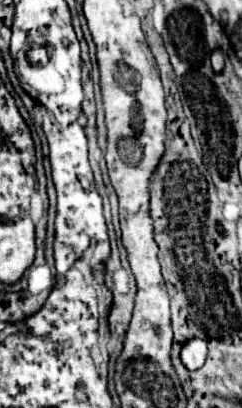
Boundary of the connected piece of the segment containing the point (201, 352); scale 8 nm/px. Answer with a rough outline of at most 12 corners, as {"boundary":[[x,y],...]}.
{"boundary":[[195,338],[183,346],[181,360],[189,370],[203,366],[207,342]]}

